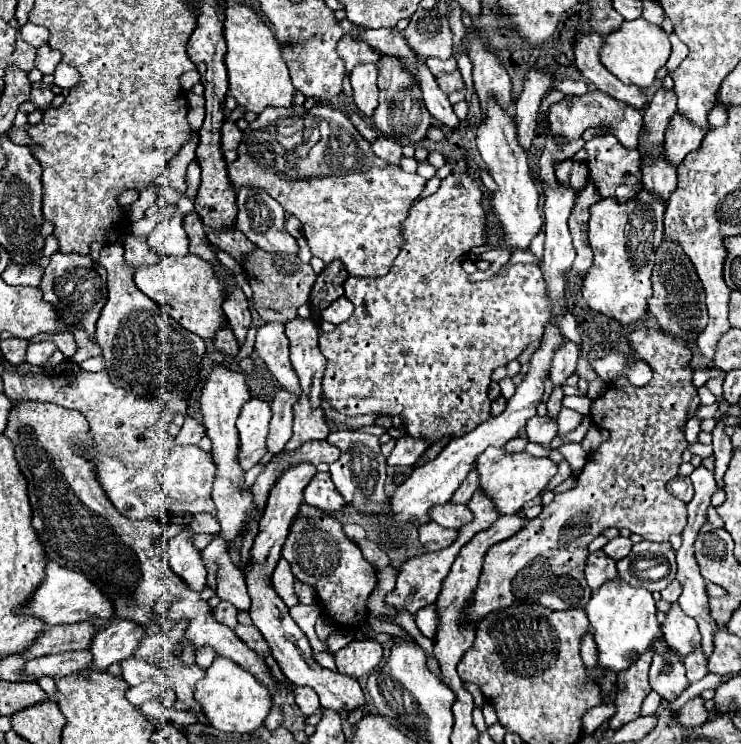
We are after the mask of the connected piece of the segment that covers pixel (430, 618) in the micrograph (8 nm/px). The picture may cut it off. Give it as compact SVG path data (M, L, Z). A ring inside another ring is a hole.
M436 604L420 608L420 612L416 614L416 626L420 628L420 632L424 636L428 636L428 638L436 636L436 628L438 628L438 608L436 608Z

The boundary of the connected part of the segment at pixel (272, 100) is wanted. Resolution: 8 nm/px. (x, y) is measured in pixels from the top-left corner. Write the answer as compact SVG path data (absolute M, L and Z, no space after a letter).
M228 2L224 38L228 44L224 58L228 70L228 94L238 102L238 106L244 106L256 114L266 106L290 108L296 90L280 56L280 46L274 38L274 32L266 26L266 22L250 6L236 6L234 2Z

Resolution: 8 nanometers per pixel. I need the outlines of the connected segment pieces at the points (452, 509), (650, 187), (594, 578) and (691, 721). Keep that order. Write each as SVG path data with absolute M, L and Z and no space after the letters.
M448 502L432 506L428 516L442 528L460 528L472 520L472 512L468 510L468 506L454 506Z
M662 156L662 160L656 162L656 166L644 168L642 186L662 202L668 202L670 194L676 190L676 170L672 170L672 166L668 166L668 162L664 162Z
M602 550L588 556L584 572L586 572L586 580L588 580L588 586L592 588L592 592L596 592L604 582L614 580L618 576L616 562L612 558L608 558Z
M698 696L698 698L694 698L694 700L690 700L690 702L686 702L678 712L676 712L676 722L682 726L682 728L696 728L696 726L700 726L702 722L706 722L708 720L708 712L706 712L706 708L704 708L704 702L702 702L702 698Z

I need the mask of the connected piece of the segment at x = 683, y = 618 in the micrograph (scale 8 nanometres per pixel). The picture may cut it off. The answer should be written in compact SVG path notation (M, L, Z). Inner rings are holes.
M672 604L666 622L662 624L664 640L670 646L670 650L684 658L692 654L696 648L700 648L700 632L696 626L696 620L686 616L678 604Z

